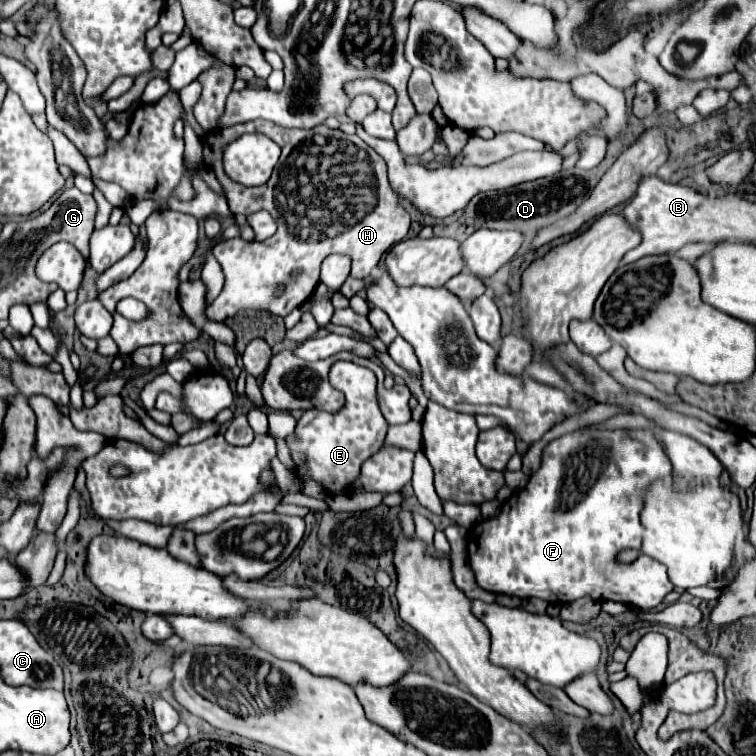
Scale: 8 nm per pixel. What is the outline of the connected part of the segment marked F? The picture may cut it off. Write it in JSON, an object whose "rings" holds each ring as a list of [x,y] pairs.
{"rings":[[[580,428],[576,432],[564,434],[556,440],[552,440],[552,442],[548,442],[542,450],[540,468],[530,476],[528,484],[522,490],[516,490],[506,500],[506,502],[510,502],[510,506],[504,504],[502,512],[496,518],[482,520],[470,532],[472,538],[468,542],[468,556],[470,556],[470,566],[476,574],[478,586],[492,592],[492,594],[510,594],[510,596],[518,596],[518,598],[542,598],[546,602],[558,602],[558,604],[566,604],[566,602],[578,600],[582,596],[590,596],[590,598],[600,600],[600,602],[614,600],[614,602],[622,602],[622,604],[634,604],[640,610],[656,608],[662,602],[662,598],[674,588],[668,580],[666,566],[662,566],[660,562],[656,562],[654,558],[650,558],[646,554],[640,554],[630,564],[618,562],[616,556],[622,550],[638,550],[640,552],[642,534],[644,534],[644,528],[640,524],[640,508],[642,508],[642,498],[644,498],[646,486],[648,486],[648,482],[652,482],[656,478],[666,478],[668,474],[672,474],[672,464],[668,462],[668,456],[664,454],[664,446],[660,446],[660,442],[656,442],[656,436],[648,434],[648,430],[626,430],[626,428],[622,428],[622,430],[592,430],[592,428]]]}

